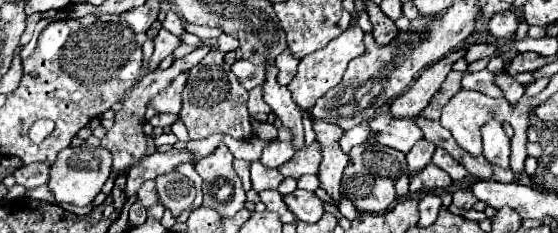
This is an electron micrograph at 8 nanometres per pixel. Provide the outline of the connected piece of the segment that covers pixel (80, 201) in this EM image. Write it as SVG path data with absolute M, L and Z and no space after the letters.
M68 147L58 153L54 165L50 167L50 179L48 187L50 193L54 195L56 203L72 203L72 205L88 205L94 201L94 197L100 193L104 181L110 175L110 153L102 147Z

